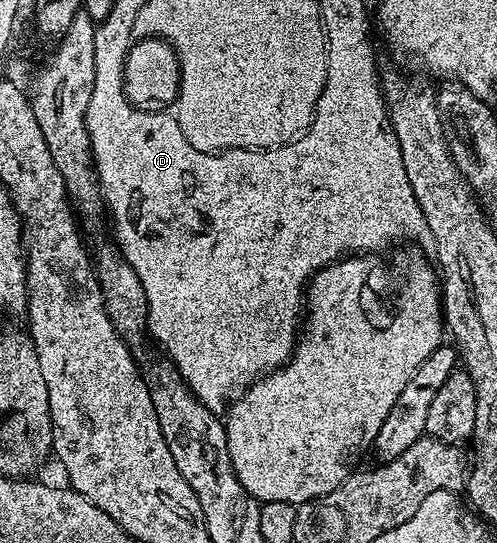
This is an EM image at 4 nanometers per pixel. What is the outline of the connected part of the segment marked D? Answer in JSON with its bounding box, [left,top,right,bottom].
[87,85,429,415]

